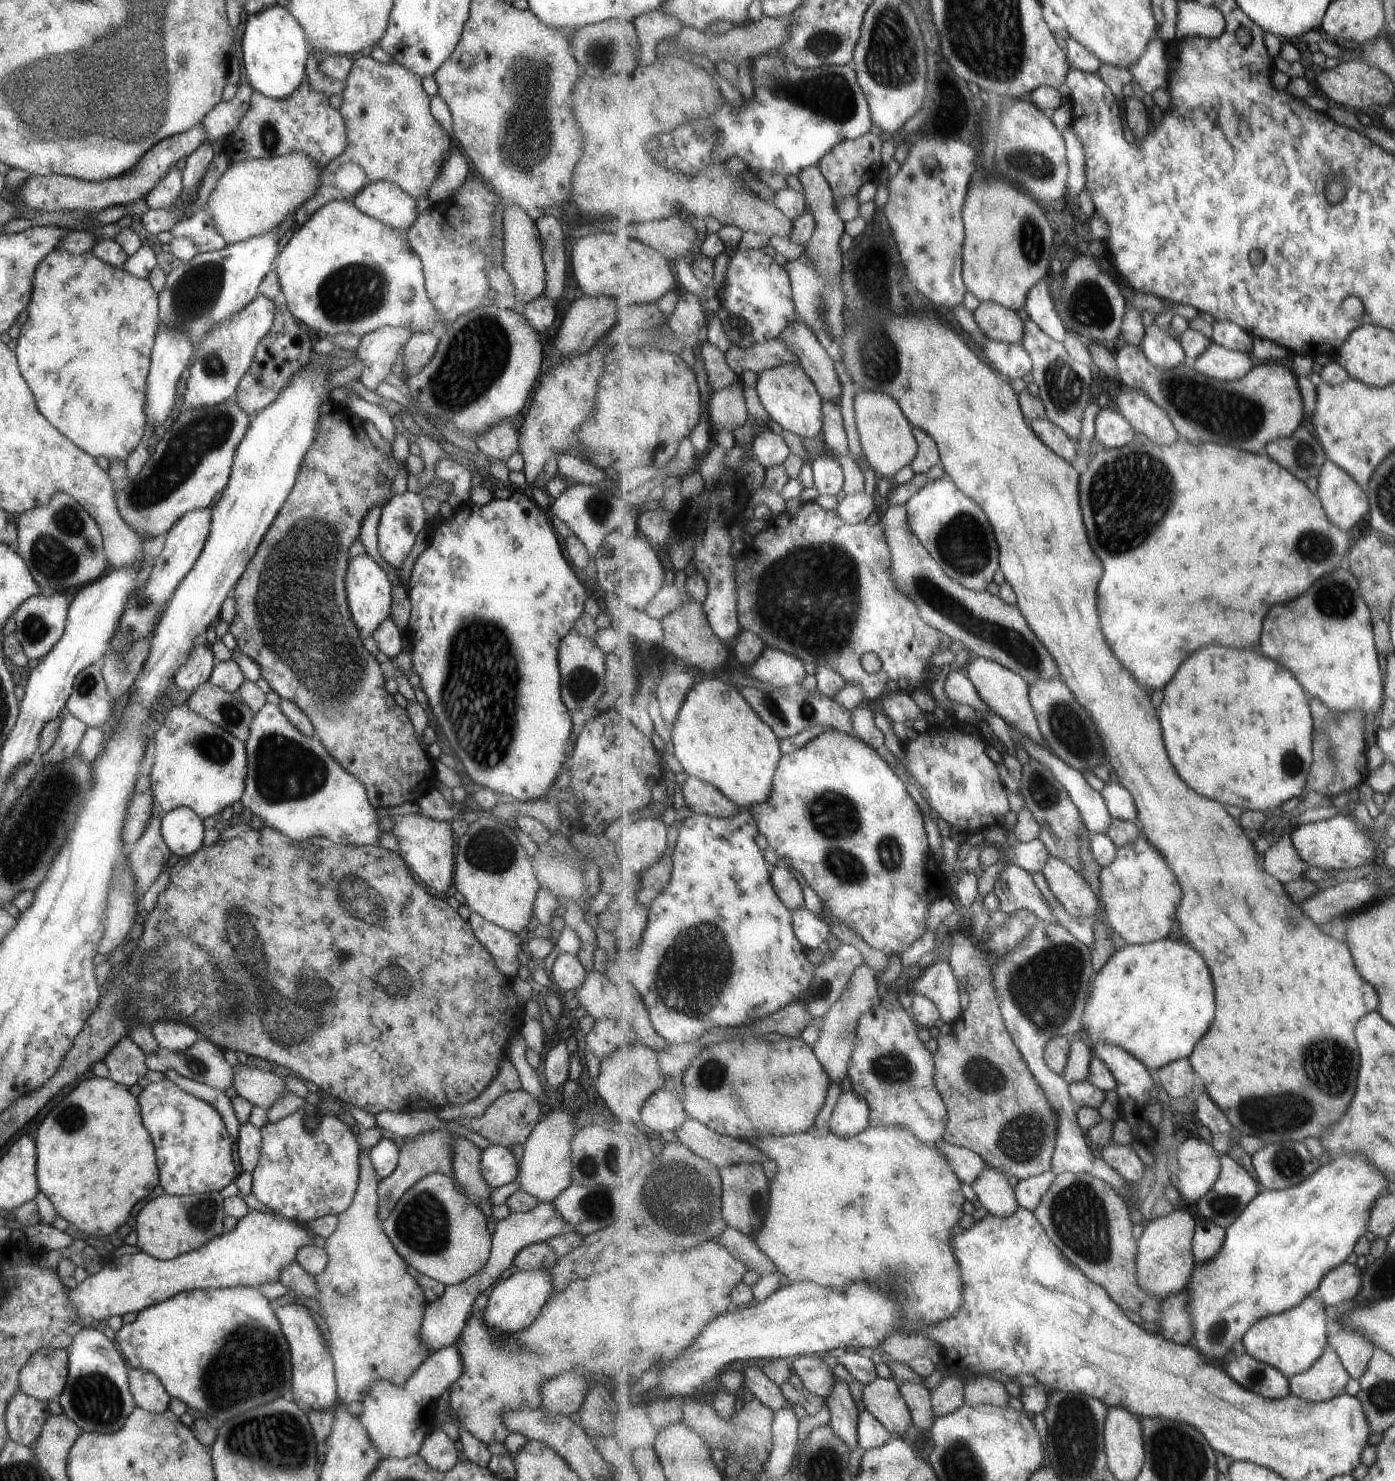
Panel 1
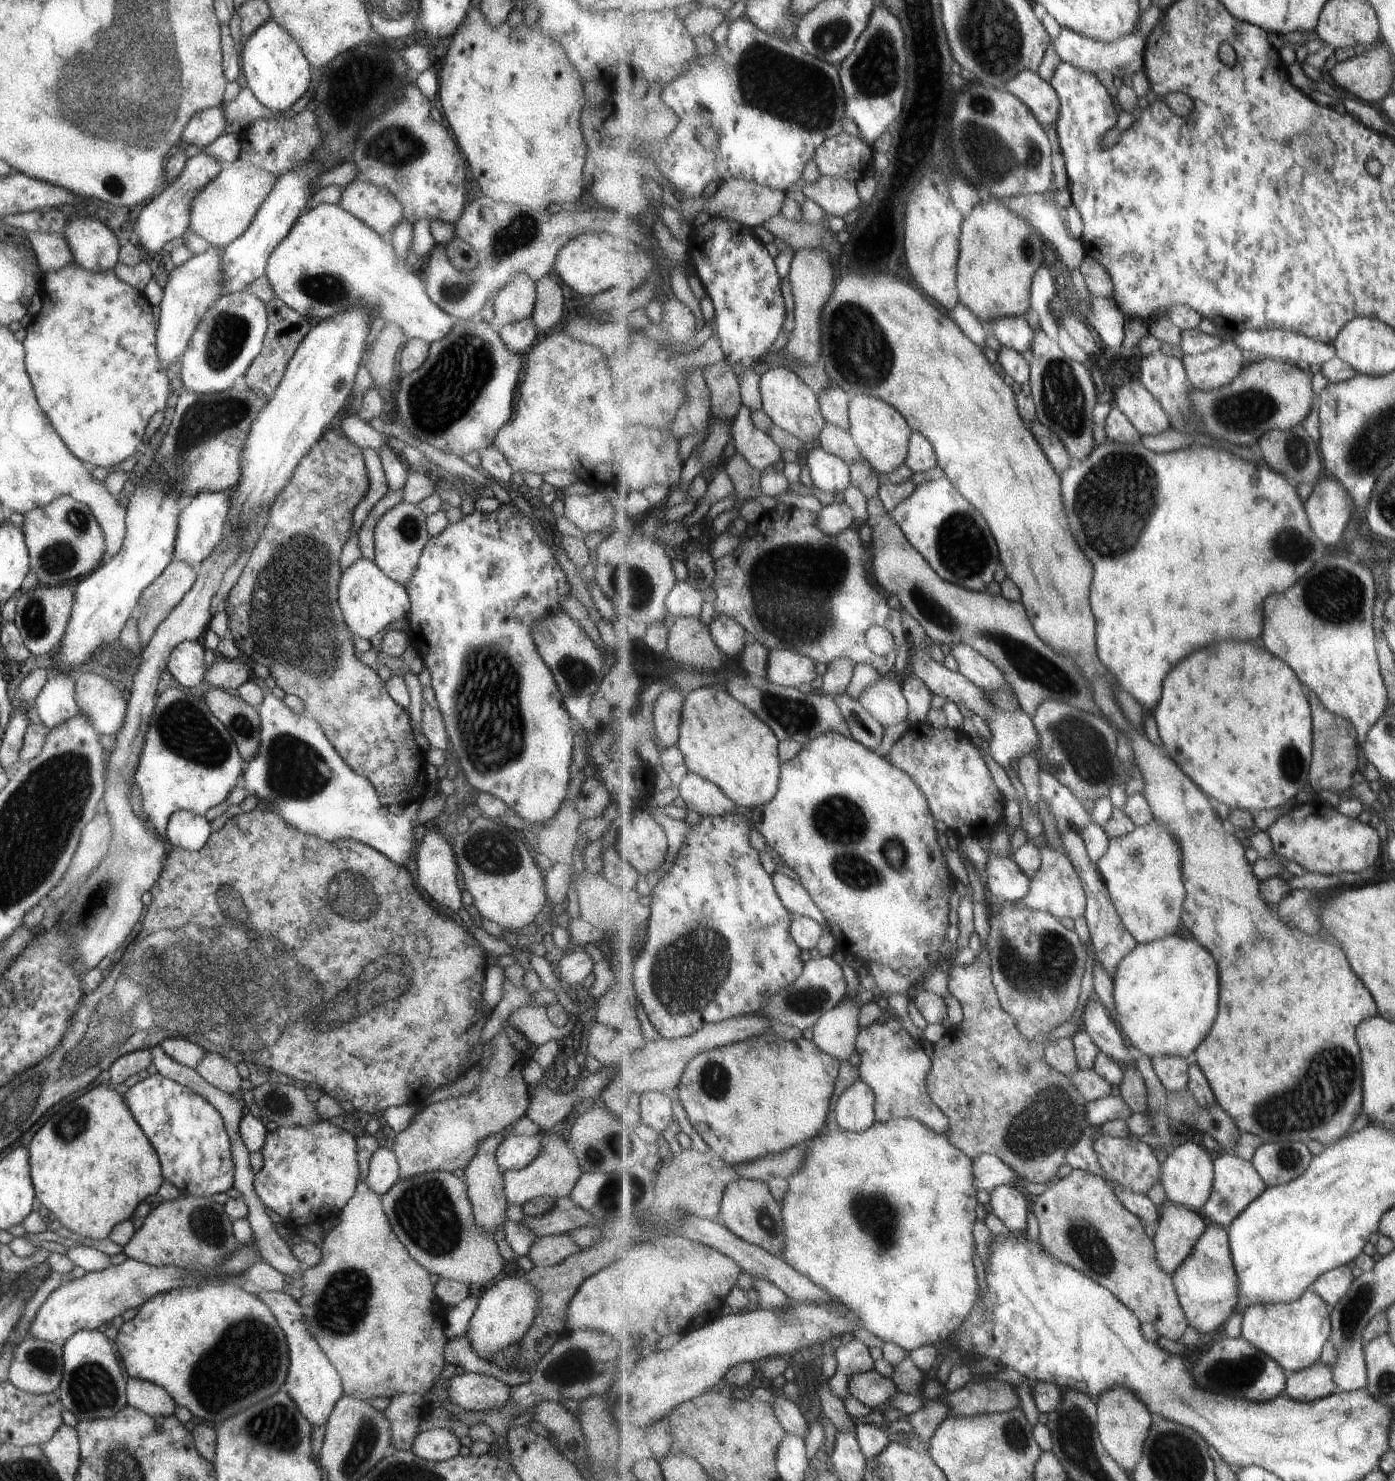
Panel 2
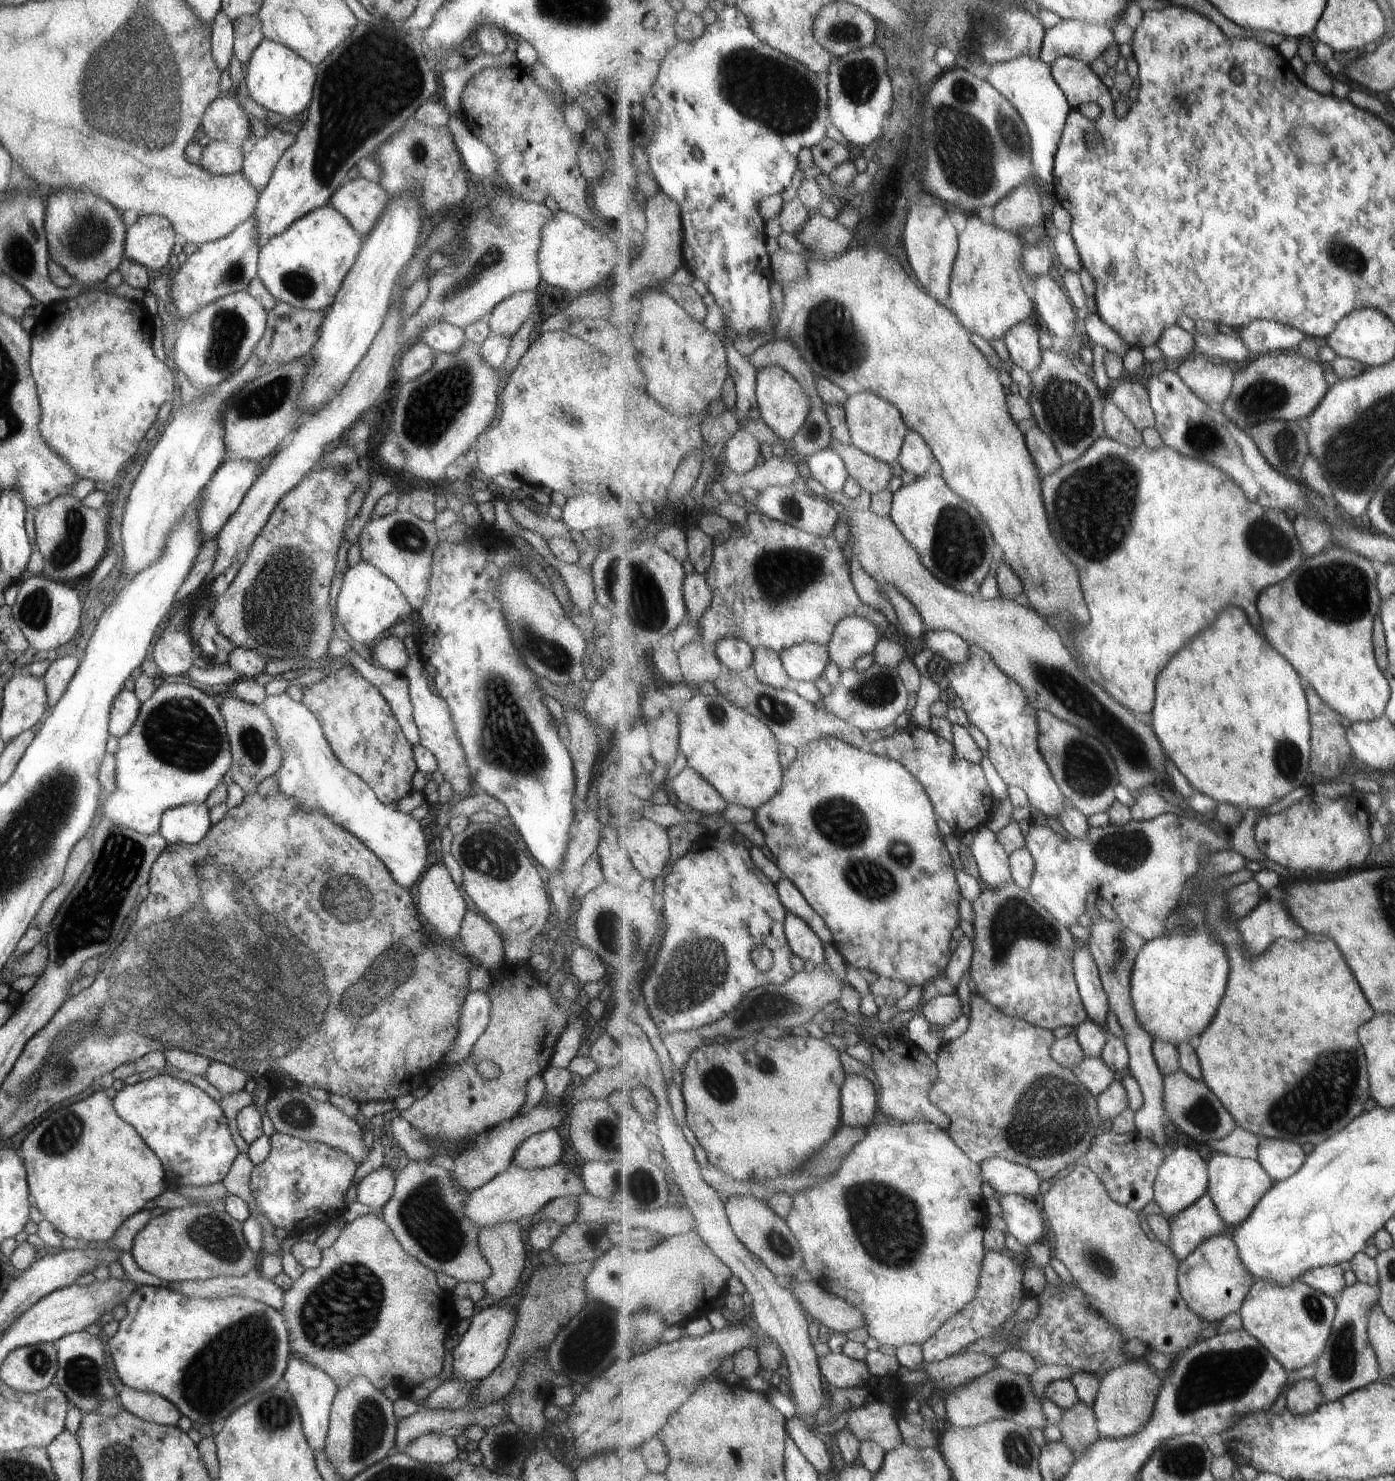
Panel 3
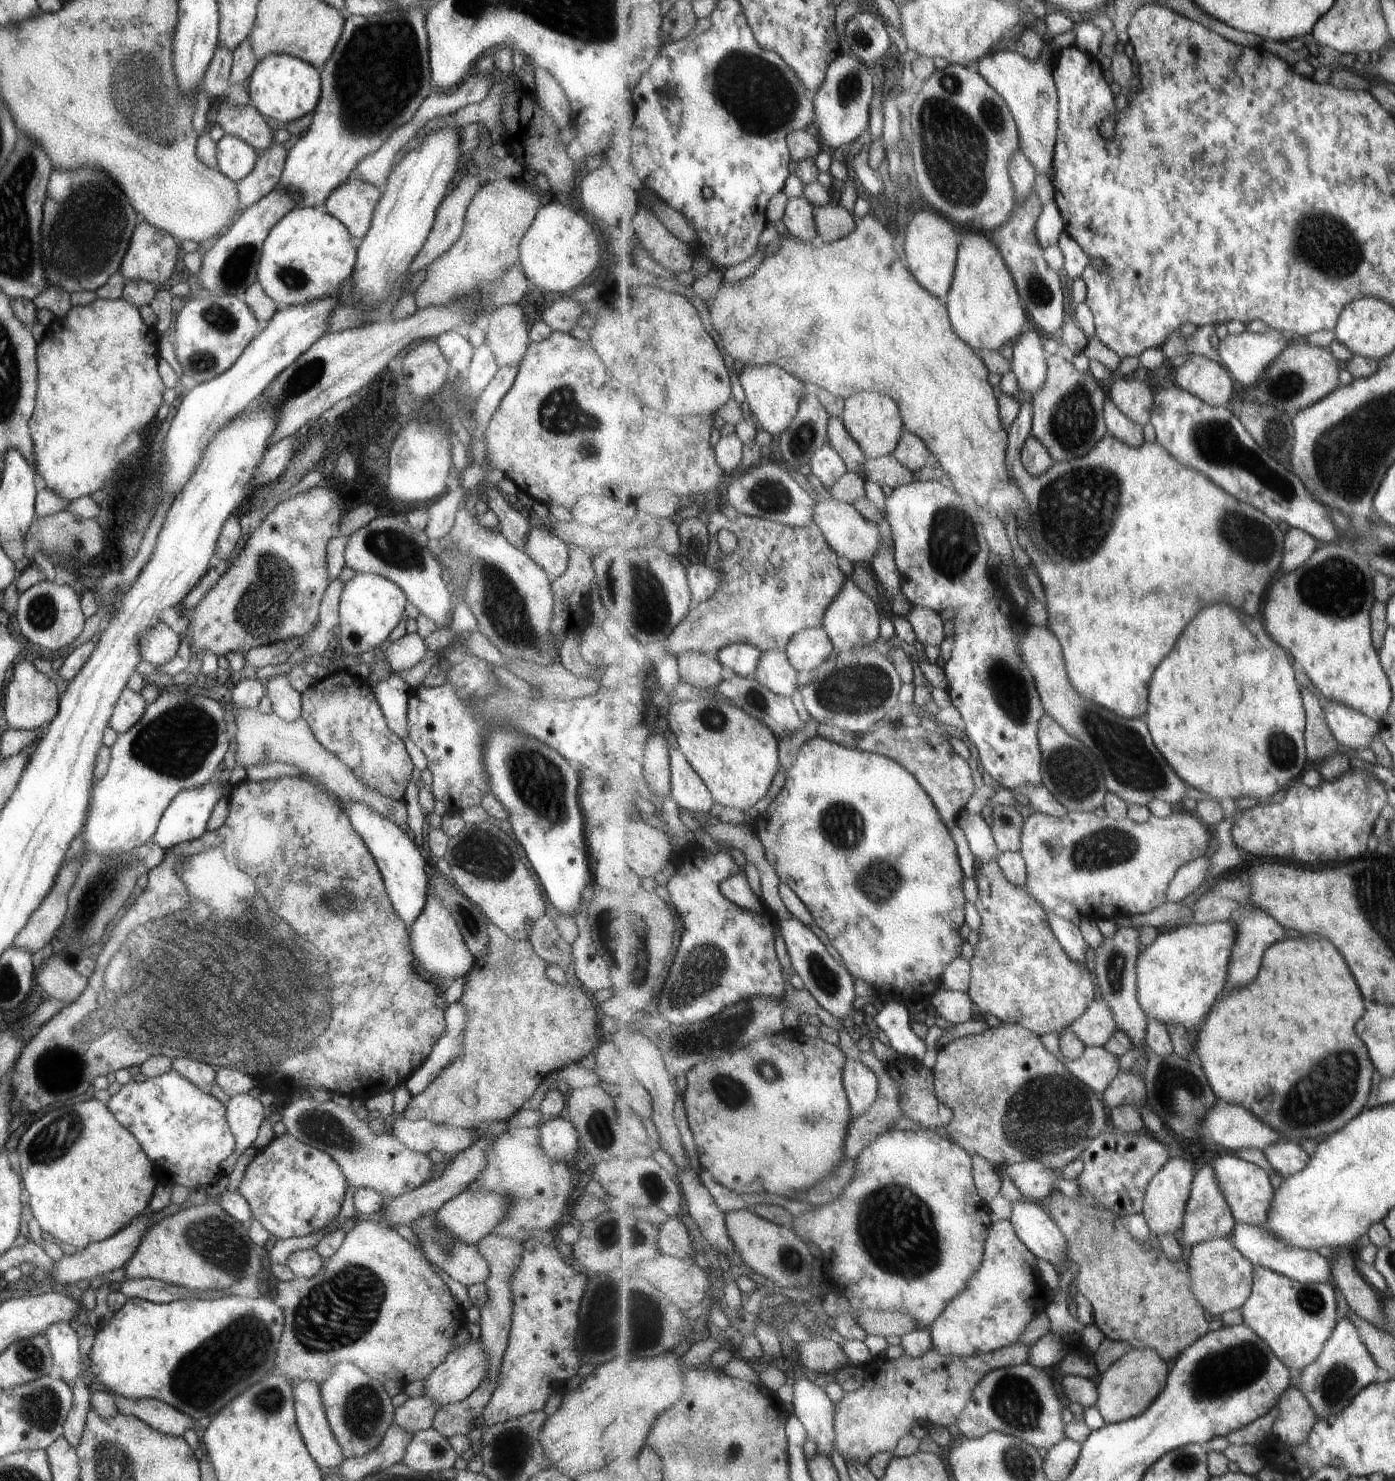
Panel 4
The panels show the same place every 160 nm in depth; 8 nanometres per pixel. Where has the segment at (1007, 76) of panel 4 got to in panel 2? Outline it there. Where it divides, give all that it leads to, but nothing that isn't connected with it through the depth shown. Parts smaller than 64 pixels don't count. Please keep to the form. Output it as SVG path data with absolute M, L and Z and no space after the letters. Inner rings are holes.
M1024 70L1007 84L1017 98L1020 98L1038 118L1043 128L1058 121L1062 104L1055 87L1032 70Z

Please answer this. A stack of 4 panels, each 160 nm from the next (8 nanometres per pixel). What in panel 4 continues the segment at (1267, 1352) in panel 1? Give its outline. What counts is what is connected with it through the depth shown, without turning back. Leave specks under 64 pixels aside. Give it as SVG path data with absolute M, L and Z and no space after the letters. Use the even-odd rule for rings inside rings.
M1258 1265L1254 1267L1253 1292L1242 1308L1247 1323L1293 1372L1313 1364L1332 1338L1337 1318L1337 1288L1329 1283L1302 1283Z

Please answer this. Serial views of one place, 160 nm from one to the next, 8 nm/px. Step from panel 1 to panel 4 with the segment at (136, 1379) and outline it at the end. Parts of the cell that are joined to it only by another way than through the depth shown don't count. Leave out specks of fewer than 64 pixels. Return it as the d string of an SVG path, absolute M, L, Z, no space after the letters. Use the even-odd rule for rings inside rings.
M115 1395L117 1410L122 1415L131 1415L164 1435L182 1435L191 1426L191 1418L176 1408L157 1399L128 1399Z

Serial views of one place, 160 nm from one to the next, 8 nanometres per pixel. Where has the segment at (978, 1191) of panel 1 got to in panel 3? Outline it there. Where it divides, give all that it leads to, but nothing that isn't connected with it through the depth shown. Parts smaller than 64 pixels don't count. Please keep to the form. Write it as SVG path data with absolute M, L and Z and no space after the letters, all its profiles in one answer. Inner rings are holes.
M1002 1195L1002 1218L1010 1233L1025 1247L1033 1242L1046 1243L1046 1226L1043 1216L1032 1199L1021 1195Z

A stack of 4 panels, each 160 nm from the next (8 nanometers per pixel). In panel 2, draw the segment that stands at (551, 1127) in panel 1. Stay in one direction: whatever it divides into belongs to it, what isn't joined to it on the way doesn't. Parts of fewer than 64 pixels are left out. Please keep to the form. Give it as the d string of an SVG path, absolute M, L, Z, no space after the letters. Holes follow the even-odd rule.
M543 1132L540 1136L538 1155L519 1170L502 1173L504 1197L507 1203L521 1206L528 1200L548 1196L551 1199L567 1197L580 1175L580 1168L571 1150L570 1144L560 1139L553 1132Z

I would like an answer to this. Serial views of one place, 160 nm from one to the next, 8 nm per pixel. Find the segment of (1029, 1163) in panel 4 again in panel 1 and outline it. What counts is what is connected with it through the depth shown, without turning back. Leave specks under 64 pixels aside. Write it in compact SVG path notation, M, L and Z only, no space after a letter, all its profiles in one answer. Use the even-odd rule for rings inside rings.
M944 1138L934 1143L949 1164L954 1168L957 1178L970 1186L977 1180L980 1172L989 1167L987 1161L981 1158L975 1151L950 1143Z

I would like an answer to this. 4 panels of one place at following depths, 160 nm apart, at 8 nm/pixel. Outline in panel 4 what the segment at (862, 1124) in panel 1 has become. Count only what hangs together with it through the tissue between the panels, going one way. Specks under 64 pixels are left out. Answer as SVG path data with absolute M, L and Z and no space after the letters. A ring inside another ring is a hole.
M848 1058L844 1068L844 1085L852 1108L852 1116L864 1115L878 1099L878 1076L862 1062Z

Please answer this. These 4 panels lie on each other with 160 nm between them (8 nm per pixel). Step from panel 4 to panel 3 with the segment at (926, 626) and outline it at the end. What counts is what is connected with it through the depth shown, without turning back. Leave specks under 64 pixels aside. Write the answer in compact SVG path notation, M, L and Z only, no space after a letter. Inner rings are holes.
M926 630L923 642L945 662L953 665L965 665L970 662L970 646L961 635L945 630Z

